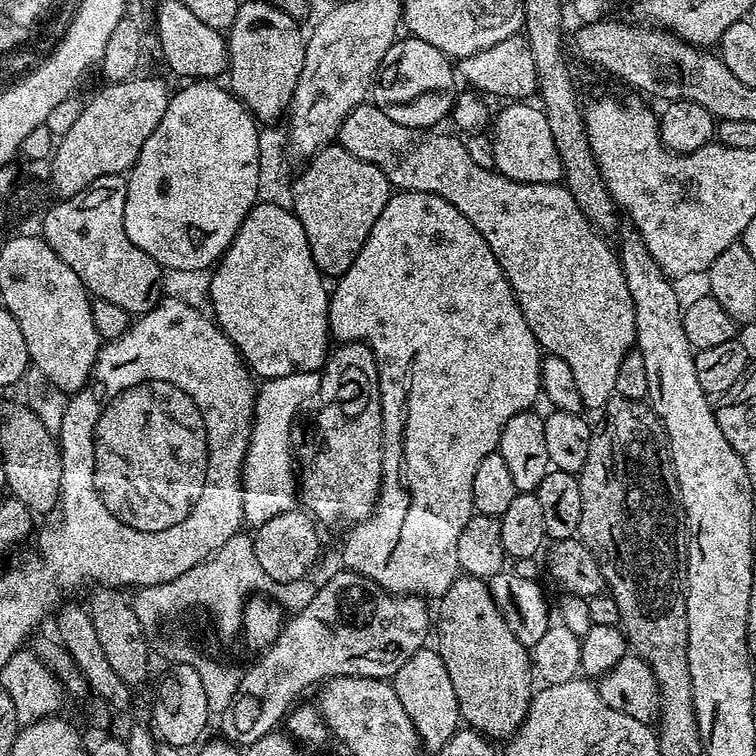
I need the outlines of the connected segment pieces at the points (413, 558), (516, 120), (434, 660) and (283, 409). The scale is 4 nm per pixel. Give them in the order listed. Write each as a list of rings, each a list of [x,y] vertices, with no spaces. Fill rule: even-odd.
[[[397,191],[388,197],[386,206],[382,210],[382,214],[378,214],[378,222],[374,222],[374,226],[370,230],[370,234],[366,238],[366,242],[362,246],[362,250],[358,250],[358,254],[354,258],[354,262],[347,268],[344,273],[335,281],[336,289],[331,289],[328,298],[328,318],[330,321],[330,336],[336,342],[363,342],[370,346],[370,350],[376,359],[376,369],[378,370],[378,382],[380,383],[380,401],[382,402],[382,422],[384,423],[384,453],[382,454],[382,478],[380,479],[380,493],[376,499],[376,505],[372,508],[372,513],[364,520],[359,520],[357,524],[351,525],[347,529],[348,537],[344,540],[344,545],[340,548],[340,560],[345,569],[350,572],[357,572],[366,578],[370,578],[370,582],[374,582],[379,588],[383,588],[386,592],[391,592],[398,596],[418,596],[421,598],[442,597],[446,594],[456,578],[461,575],[460,563],[458,562],[458,537],[462,535],[462,530],[466,526],[466,522],[470,522],[470,518],[474,514],[472,506],[472,491],[474,490],[474,474],[478,471],[478,466],[482,462],[482,458],[486,458],[491,452],[497,451],[500,446],[500,435],[506,426],[506,422],[510,422],[510,418],[514,418],[514,414],[529,411],[533,407],[532,404],[542,396],[540,386],[540,361],[542,359],[542,349],[540,343],[534,338],[534,334],[530,330],[530,326],[526,326],[526,318],[522,314],[520,304],[516,300],[514,290],[510,286],[510,282],[506,278],[506,274],[502,270],[502,266],[498,266],[498,258],[494,258],[494,254],[490,250],[490,246],[486,246],[486,238],[482,238],[482,234],[478,234],[478,230],[474,230],[474,226],[466,218],[466,214],[462,214],[454,206],[450,206],[450,202],[446,202],[446,198],[442,198],[439,194],[426,194],[425,192],[405,192]]]
[[[508,102],[491,121],[492,145],[494,146],[495,171],[514,182],[527,184],[561,183],[564,171],[558,158],[558,146],[550,134],[550,122],[546,122],[543,107],[532,102]],[[536,107],[536,108],[535,108]]]
[[[432,646],[420,648],[391,676],[390,683],[394,694],[398,694],[398,702],[402,702],[402,710],[414,724],[414,730],[420,739],[421,749],[425,753],[435,754],[450,742],[450,738],[461,727],[458,697],[454,694],[453,683],[446,672],[445,663],[437,649]]]
[[[320,372],[286,374],[282,378],[264,380],[256,393],[256,409],[252,415],[252,433],[244,455],[244,524],[259,526],[274,514],[298,504],[298,472],[292,468],[292,423],[300,407],[320,390]]]

